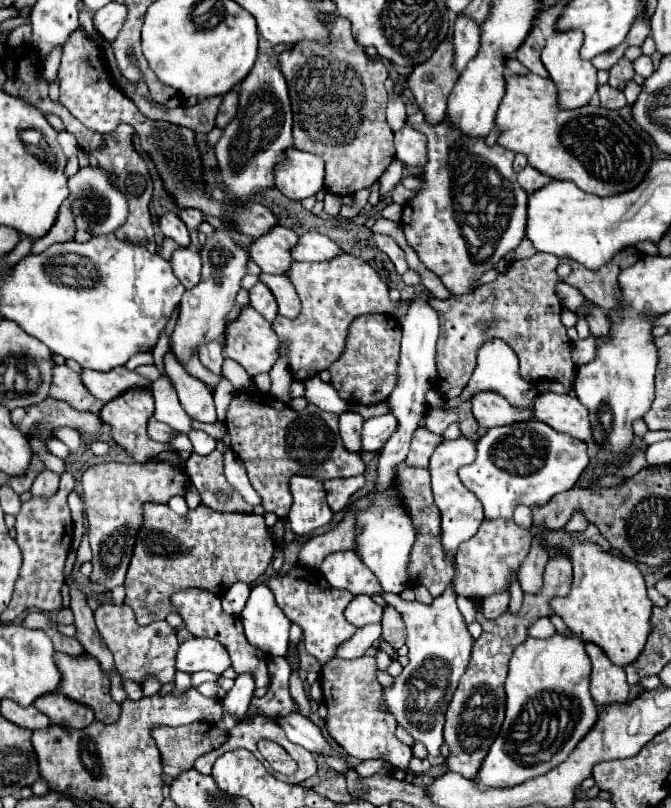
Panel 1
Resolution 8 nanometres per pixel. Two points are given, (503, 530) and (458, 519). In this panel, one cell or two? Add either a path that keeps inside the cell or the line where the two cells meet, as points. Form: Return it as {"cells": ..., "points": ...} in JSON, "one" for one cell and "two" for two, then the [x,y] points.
{"cells":"two","points":[[455,571],[457,570],[456,554],[459,550],[459,545],[477,534],[484,519]]}

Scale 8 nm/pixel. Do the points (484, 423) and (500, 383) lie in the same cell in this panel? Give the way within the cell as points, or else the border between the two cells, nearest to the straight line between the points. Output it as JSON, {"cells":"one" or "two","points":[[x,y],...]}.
{"cells":"two","points":[[475,393],[478,393],[482,390],[498,393],[499,395],[502,395],[513,407],[520,408],[520,410],[528,409],[532,404],[534,404]]}

